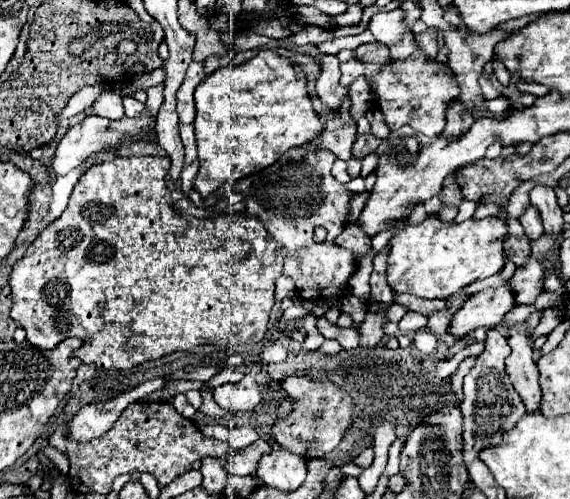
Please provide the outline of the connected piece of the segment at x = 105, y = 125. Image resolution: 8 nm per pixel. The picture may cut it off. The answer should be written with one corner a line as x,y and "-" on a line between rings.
163,83
157,85
157,87
151,87
147,91
147,103
145,103
145,109
147,113
141,115
141,117
123,117
119,121
113,121
113,119
107,119
107,117
99,117
99,115
91,115
91,117
85,117
81,123
77,123
75,127
71,127
63,137
61,141
57,143
55,151
53,151
53,157
51,157
51,177
57,179
57,177
63,177
67,175
69,171
73,171
75,167
79,167
91,153
97,153
101,151
103,147
115,147
121,139
125,139
127,135
137,135
141,131
147,131
151,127
155,127
155,115
159,111
159,105
163,103

